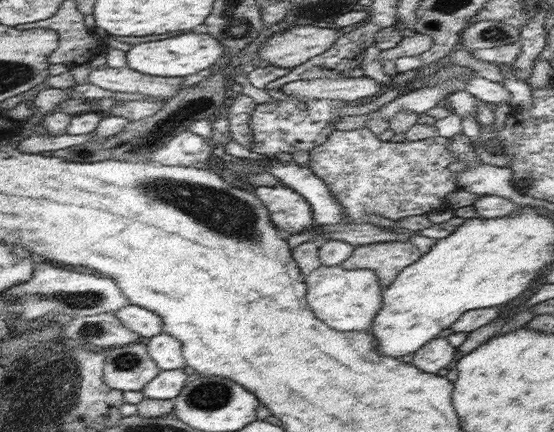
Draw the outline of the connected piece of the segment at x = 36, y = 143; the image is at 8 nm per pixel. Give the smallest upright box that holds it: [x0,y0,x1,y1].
[17,131,93,154]

